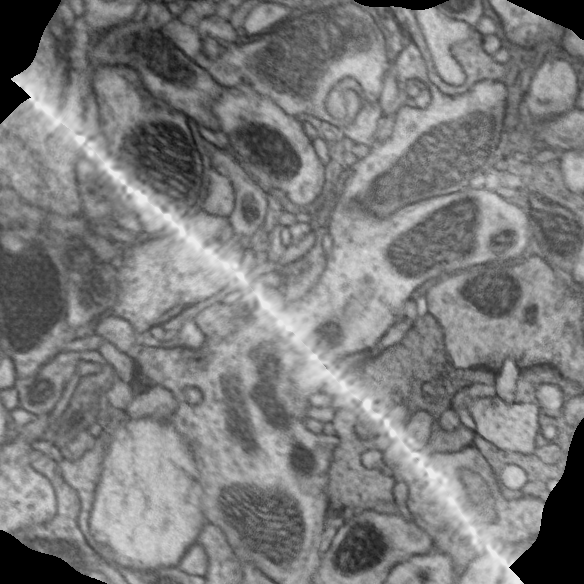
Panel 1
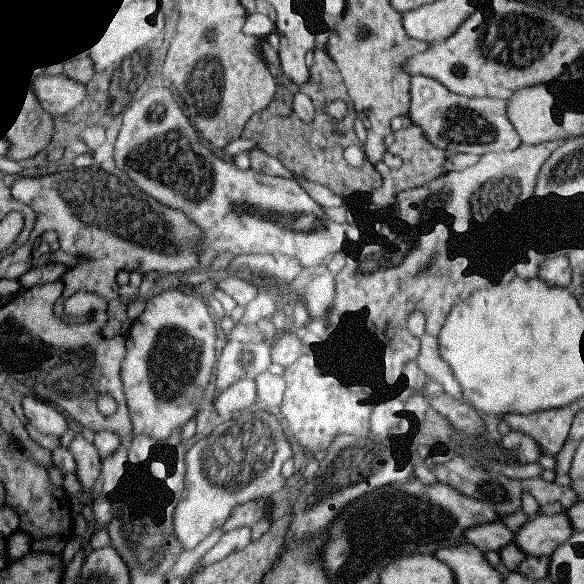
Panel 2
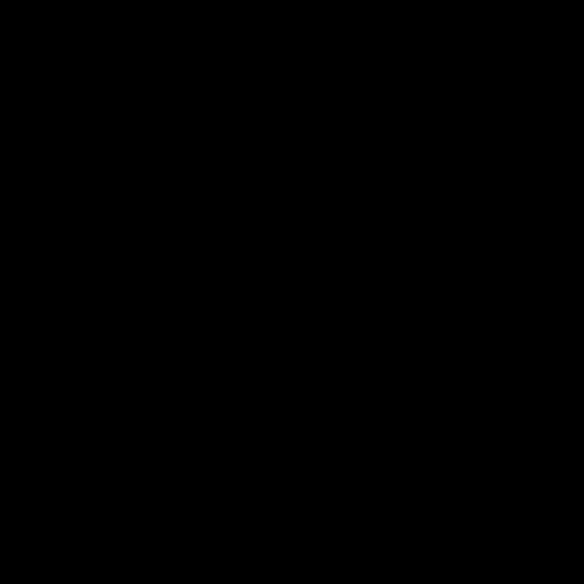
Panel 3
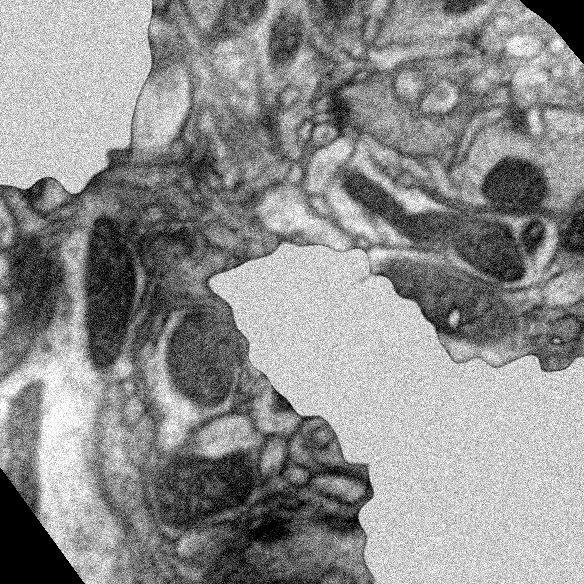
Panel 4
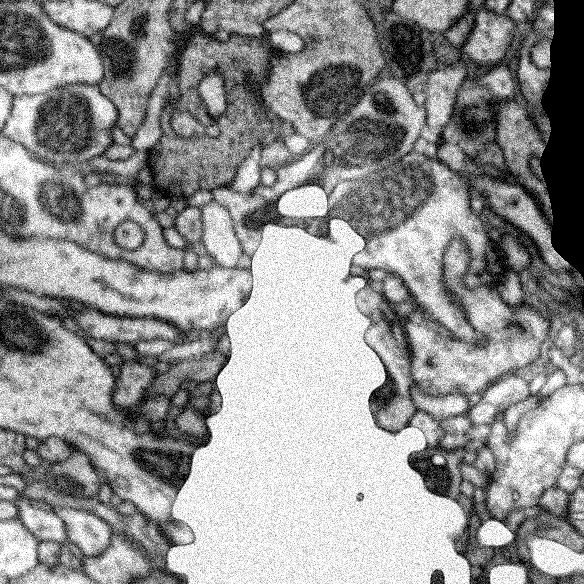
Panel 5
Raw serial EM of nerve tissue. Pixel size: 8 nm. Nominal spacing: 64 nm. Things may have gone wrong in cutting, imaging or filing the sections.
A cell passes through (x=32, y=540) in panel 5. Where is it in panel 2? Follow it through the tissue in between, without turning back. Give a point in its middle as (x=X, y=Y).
(x=576, y=569)

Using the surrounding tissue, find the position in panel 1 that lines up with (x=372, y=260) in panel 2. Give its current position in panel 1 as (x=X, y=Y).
(x=272, y=376)

